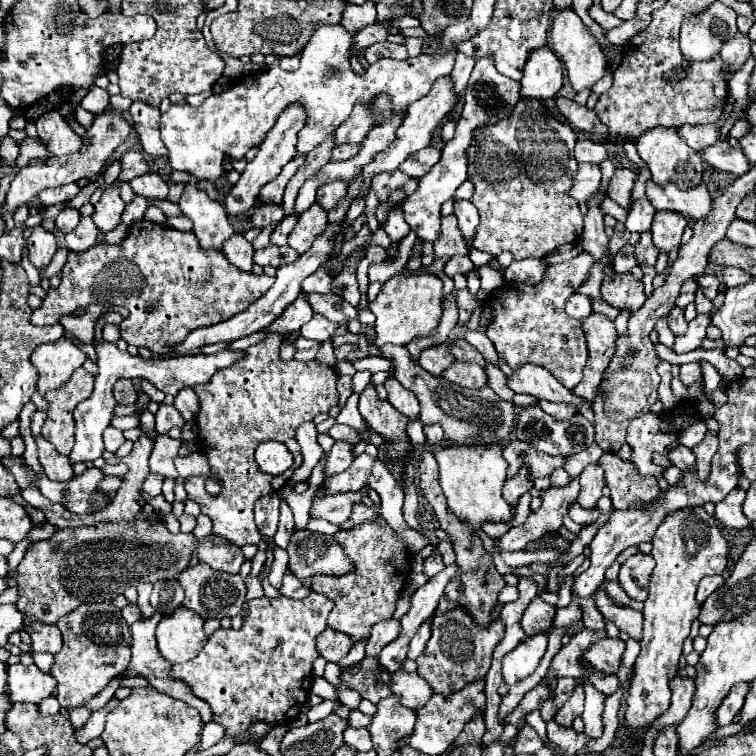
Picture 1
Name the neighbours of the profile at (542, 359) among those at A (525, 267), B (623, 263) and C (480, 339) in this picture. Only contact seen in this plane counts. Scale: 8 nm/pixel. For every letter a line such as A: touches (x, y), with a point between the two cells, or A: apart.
A: touches (530, 282)
B: apart
C: touches (493, 343)

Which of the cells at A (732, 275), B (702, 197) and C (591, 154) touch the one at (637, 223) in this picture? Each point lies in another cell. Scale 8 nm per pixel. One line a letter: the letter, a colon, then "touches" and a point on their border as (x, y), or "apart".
A: apart
B: touches (651, 204)
C: apart

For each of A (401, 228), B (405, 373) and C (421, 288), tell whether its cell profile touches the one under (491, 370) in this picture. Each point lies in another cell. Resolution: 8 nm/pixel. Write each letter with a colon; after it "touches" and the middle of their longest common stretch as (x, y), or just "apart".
A: apart
B: touches (497, 394)
C: apart

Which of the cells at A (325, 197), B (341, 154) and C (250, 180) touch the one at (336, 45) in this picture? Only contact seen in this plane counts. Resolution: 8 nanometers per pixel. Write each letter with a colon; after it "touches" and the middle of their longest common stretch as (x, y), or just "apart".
A: touches (328, 182)
B: touches (350, 158)
C: touches (297, 133)

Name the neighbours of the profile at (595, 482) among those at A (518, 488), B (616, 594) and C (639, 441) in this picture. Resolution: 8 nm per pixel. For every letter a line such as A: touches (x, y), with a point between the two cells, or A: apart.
A: apart
B: apart
C: apart

